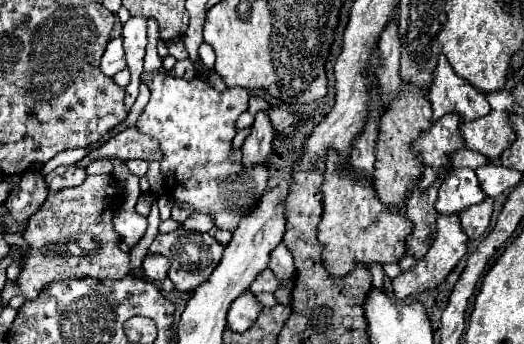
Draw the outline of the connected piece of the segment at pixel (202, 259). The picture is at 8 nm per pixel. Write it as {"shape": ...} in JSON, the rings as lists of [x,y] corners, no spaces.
{"shape":[[[179,227],[177,231],[167,233],[167,235],[159,233],[155,237],[155,241],[151,243],[149,251],[159,251],[165,257],[169,257],[171,259],[171,269],[169,269],[167,277],[173,281],[175,291],[191,293],[191,291],[195,291],[201,283],[205,283],[211,277],[211,273],[215,271],[215,267],[221,261],[223,245],[217,243],[215,237],[209,235],[209,233],[197,233],[197,231],[187,231],[187,229]]]}

